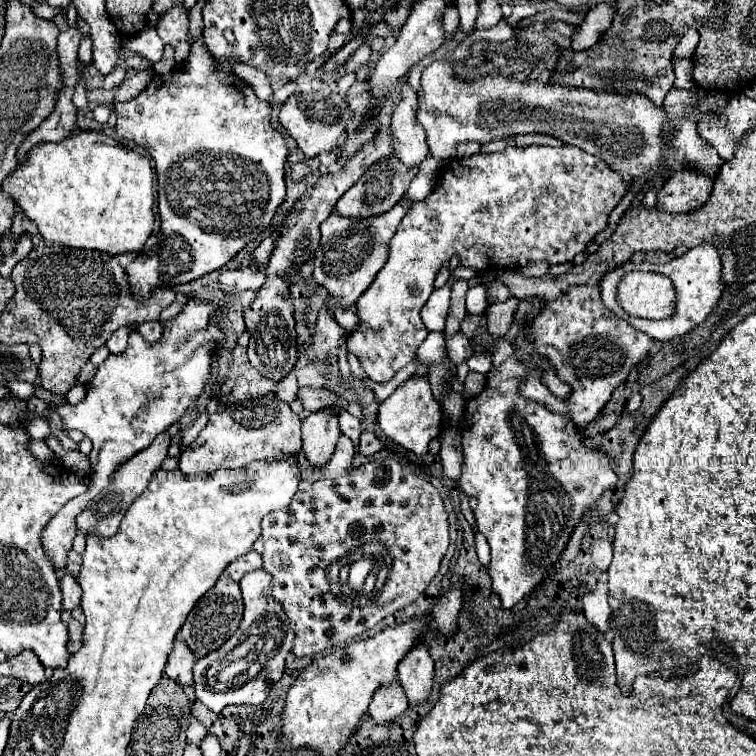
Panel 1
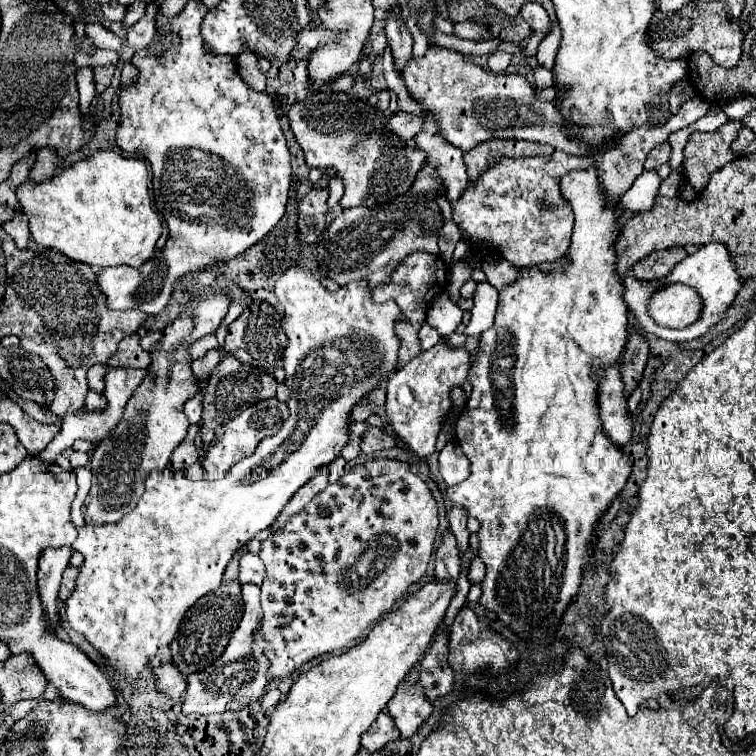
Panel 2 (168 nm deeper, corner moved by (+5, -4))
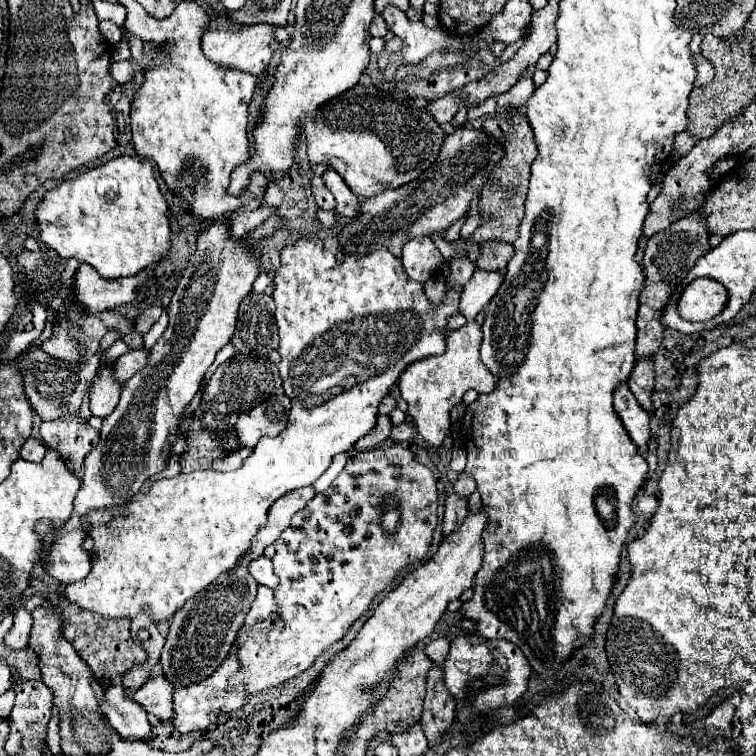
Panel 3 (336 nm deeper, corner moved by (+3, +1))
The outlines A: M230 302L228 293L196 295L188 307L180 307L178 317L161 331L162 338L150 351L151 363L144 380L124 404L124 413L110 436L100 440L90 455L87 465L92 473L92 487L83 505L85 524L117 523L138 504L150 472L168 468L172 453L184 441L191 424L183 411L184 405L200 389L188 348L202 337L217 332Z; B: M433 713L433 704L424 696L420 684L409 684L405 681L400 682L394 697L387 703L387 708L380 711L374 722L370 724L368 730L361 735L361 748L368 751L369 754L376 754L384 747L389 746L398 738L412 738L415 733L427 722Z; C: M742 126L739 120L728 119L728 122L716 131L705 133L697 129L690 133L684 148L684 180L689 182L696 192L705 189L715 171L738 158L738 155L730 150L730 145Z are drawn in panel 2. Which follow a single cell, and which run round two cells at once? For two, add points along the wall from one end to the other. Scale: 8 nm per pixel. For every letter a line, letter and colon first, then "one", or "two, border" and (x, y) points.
A: one
B: two, border (386, 709), (392, 720), (392, 727), (399, 737)
C: one

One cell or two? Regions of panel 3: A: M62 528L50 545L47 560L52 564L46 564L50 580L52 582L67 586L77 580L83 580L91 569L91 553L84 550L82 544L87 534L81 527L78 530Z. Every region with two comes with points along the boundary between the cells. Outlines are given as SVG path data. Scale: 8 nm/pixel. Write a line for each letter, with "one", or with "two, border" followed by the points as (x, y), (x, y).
A: one

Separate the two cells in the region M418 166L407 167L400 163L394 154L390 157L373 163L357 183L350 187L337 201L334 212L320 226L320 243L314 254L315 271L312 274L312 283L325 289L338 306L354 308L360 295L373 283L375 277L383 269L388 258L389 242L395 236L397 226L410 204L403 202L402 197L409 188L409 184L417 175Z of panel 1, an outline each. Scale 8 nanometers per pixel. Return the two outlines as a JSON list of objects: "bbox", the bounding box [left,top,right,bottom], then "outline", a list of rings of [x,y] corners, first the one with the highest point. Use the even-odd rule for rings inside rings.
[{"bbox":[334,154,418,219],"outline":[[[394,154],[390,157],[373,163],[365,174],[358,179],[357,183],[350,187],[345,194],[337,201],[334,212],[337,216],[346,219],[368,219],[379,217],[390,211],[395,204],[402,201],[403,194],[409,188],[409,184],[415,175],[417,175],[418,166],[407,167],[400,163]]]},{"bbox":[313,200,410,308],"outline":[[[402,200],[387,213],[368,219],[346,219],[337,216],[337,212],[331,213],[320,226],[320,243],[315,250],[313,262],[313,285],[325,289],[338,306],[354,308],[360,295],[383,269],[388,258],[389,242],[409,207],[410,204]]]}]

